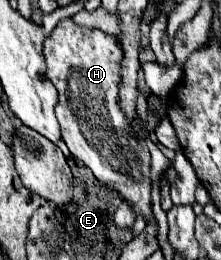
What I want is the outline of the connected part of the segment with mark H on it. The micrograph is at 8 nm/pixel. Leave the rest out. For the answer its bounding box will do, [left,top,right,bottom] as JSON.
[44,19,166,225]

